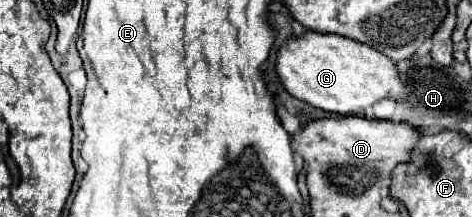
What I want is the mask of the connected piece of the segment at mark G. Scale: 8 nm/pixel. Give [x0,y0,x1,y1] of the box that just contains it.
[277,32,409,116]

